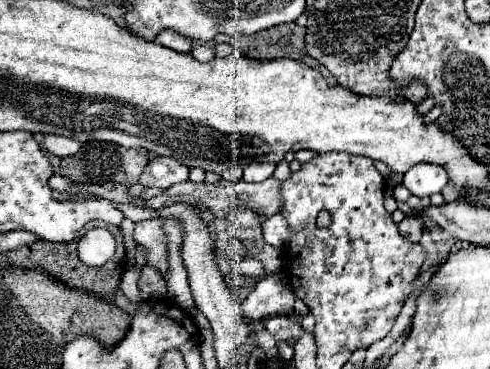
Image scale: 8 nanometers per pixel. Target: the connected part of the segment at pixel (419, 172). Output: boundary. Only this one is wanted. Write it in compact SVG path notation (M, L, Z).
M418 163L404 173L402 183L416 197L430 197L432 193L440 193L446 187L448 175L444 167L438 167L434 163Z

